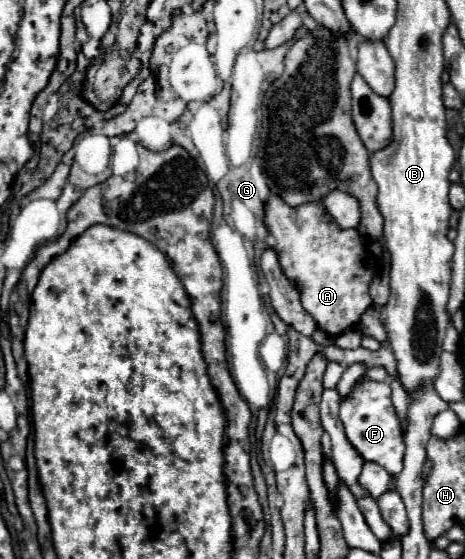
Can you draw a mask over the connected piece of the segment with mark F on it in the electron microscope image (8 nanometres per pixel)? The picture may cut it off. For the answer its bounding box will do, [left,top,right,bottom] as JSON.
[341,380,403,476]

